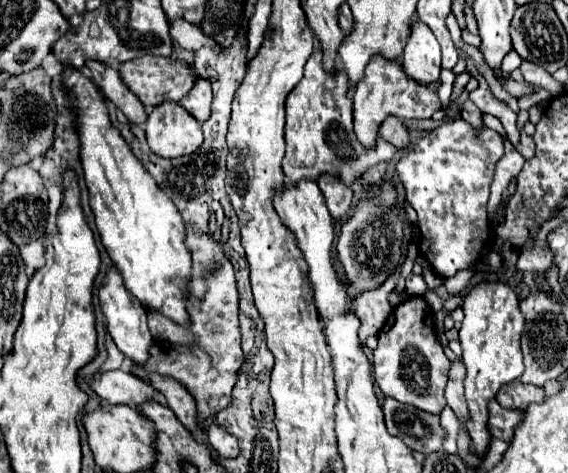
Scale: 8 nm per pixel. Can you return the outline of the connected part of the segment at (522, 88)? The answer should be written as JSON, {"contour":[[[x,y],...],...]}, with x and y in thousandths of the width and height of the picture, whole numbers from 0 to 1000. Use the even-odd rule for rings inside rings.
{"contour":[[[900,163],[886,167],[886,184],[889,184],[903,205],[921,205],[921,201],[938,197],[938,192],[931,188],[931,180],[928,180],[928,175],[910,175],[910,171],[907,171],[907,167],[900,167]]]}

